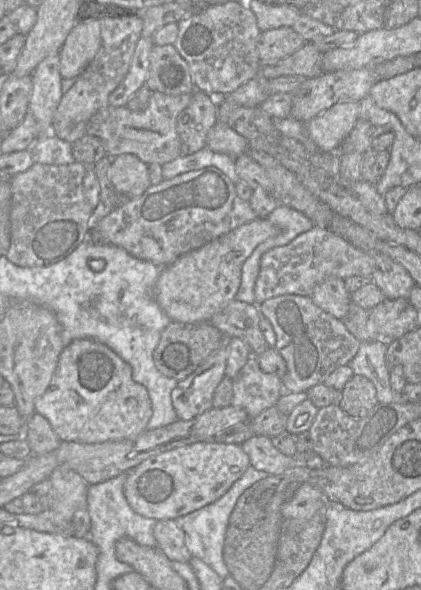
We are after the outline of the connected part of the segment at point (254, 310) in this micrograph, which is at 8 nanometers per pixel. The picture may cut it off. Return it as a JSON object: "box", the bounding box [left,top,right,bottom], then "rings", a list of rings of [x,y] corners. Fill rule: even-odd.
{"box":[209,300,269,355],"rings":[[[238,300],[231,301],[223,310],[215,314],[209,323],[228,338],[244,341],[256,355],[265,352],[269,345],[260,329],[259,306]]]}

